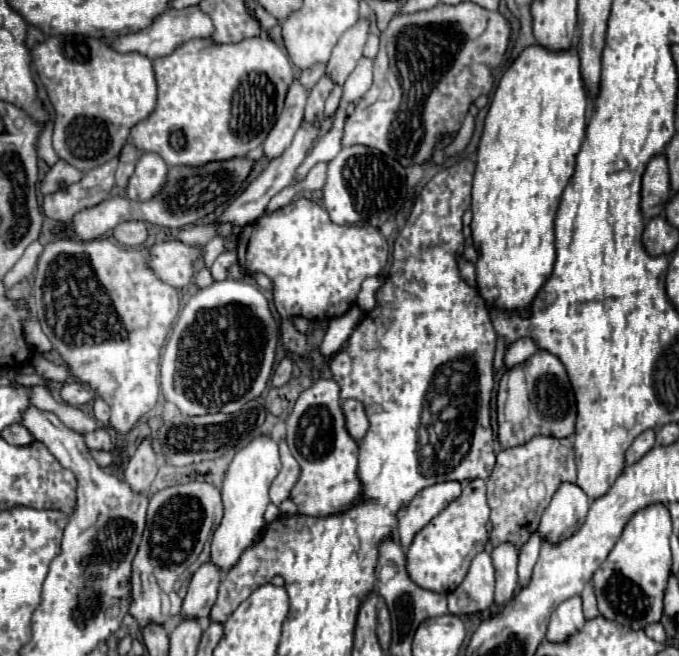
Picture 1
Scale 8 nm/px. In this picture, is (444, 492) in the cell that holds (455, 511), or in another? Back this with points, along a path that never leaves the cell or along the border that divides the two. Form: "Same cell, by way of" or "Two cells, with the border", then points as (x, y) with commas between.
Two cells, with the border (412, 545), (416, 534), (423, 530), (424, 526), (427, 526), (432, 521), (432, 518), (435, 518), (444, 510), (452, 500), (460, 497), (461, 483)

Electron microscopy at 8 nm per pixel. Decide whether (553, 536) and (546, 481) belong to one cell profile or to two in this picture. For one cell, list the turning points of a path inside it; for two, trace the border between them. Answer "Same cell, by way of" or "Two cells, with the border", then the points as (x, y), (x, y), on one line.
Two cells, with the border (537, 533), (542, 514), (546, 511), (548, 504), (552, 501), (553, 495), (561, 486), (561, 483), (576, 483)

